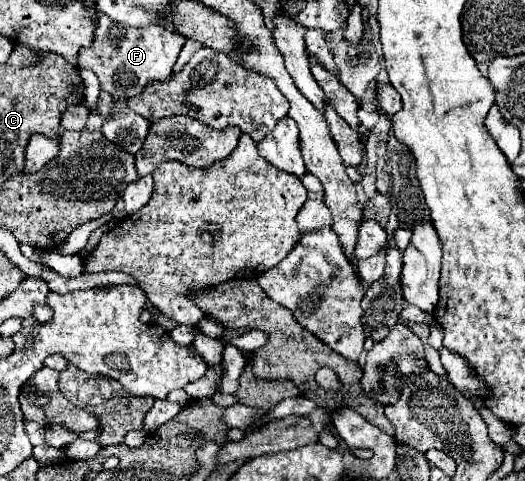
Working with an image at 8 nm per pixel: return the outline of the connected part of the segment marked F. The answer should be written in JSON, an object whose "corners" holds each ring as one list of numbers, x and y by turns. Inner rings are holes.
{"corners":[[100,16,94,42,80,50,78,66,90,68,98,80,100,88,106,90,116,100,128,100,148,82,162,82,172,78,172,66,176,64,178,52,182,50,186,38,178,32,170,32,162,26,144,26,144,28,128,28,128,26,116,26,110,18]]}

